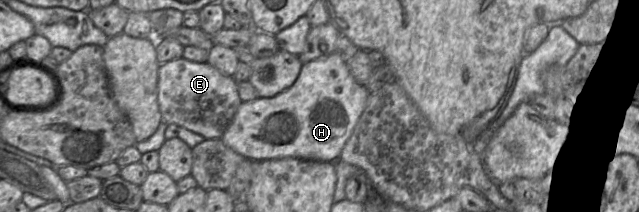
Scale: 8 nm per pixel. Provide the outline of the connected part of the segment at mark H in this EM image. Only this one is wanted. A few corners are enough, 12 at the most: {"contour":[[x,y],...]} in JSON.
{"contour":[[332,52],[221,139],[252,160],[335,162],[368,90]]}

